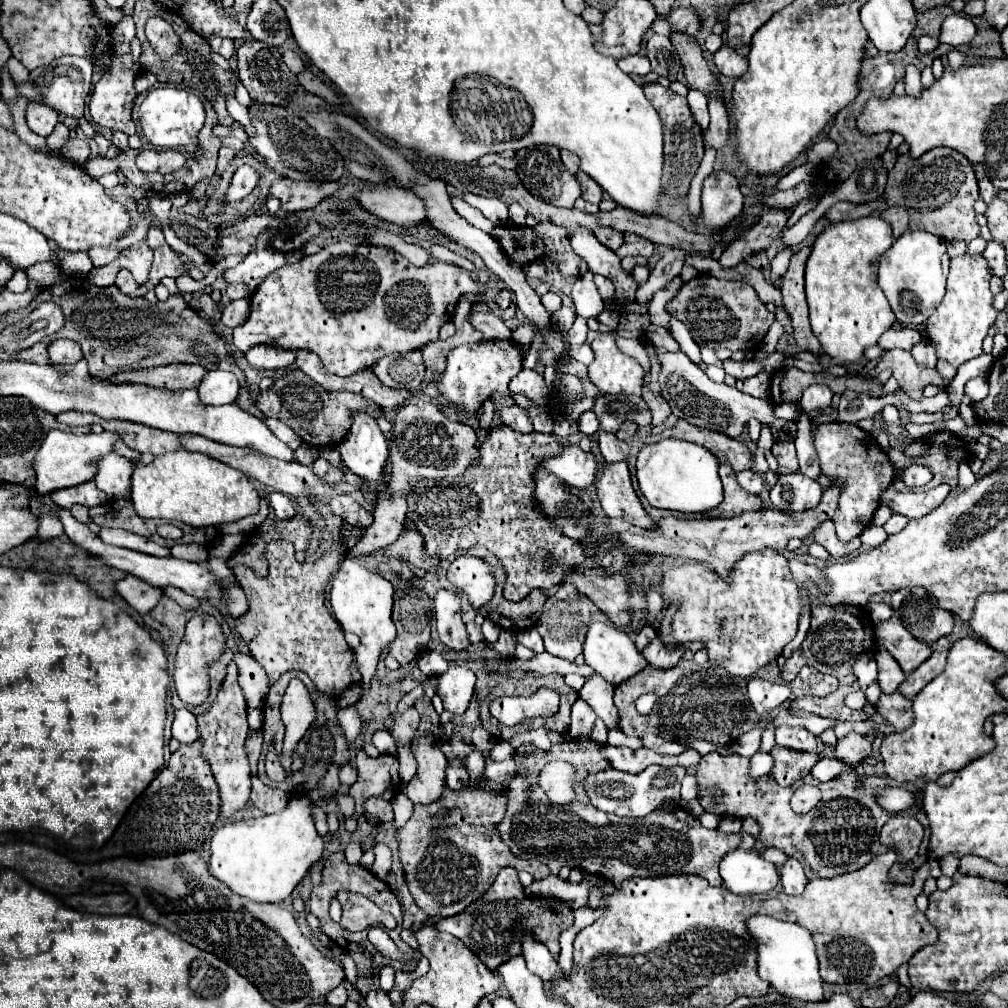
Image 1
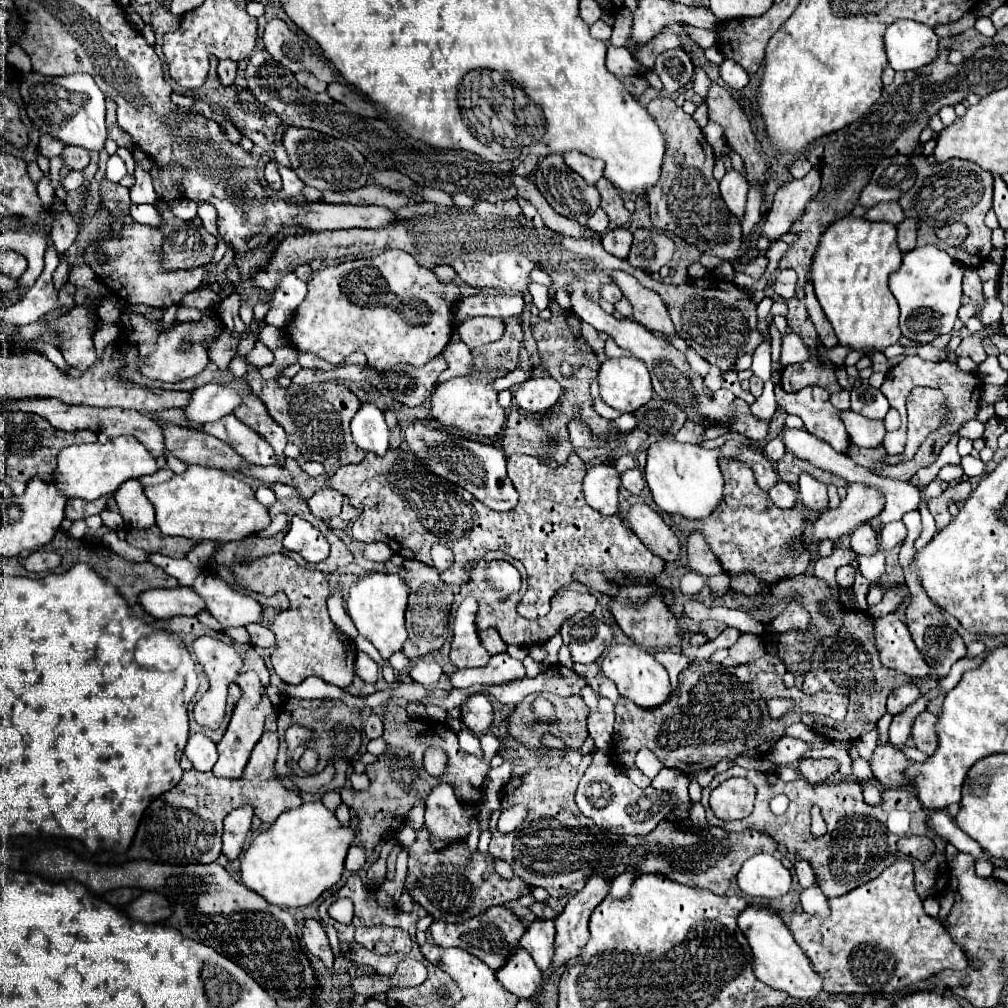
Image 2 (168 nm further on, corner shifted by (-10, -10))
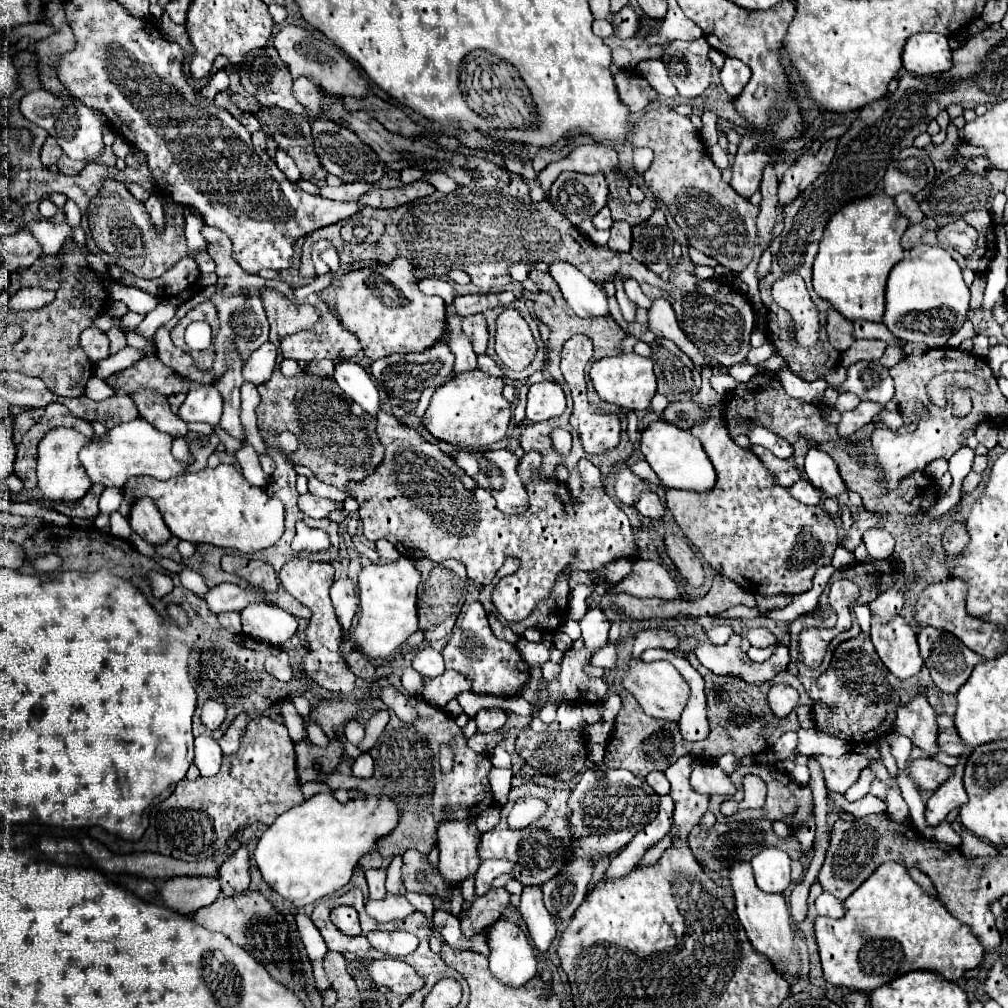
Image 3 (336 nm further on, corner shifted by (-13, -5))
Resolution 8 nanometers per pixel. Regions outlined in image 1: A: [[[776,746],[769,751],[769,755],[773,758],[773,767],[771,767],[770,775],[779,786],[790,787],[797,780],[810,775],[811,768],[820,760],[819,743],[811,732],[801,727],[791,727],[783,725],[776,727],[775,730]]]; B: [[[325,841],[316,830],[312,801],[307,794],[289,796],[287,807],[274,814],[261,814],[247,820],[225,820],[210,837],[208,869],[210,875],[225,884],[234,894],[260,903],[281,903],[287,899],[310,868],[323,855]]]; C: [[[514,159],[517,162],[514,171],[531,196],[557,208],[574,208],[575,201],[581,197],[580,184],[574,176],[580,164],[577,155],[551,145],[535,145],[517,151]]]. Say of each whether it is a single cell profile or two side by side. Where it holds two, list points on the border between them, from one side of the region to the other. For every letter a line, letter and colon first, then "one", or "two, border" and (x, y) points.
A: two, border (776, 745), (796, 751), (807, 751), (819, 757)
B: one
C: two, border (560, 149), (559, 156), (562, 165), (573, 173)

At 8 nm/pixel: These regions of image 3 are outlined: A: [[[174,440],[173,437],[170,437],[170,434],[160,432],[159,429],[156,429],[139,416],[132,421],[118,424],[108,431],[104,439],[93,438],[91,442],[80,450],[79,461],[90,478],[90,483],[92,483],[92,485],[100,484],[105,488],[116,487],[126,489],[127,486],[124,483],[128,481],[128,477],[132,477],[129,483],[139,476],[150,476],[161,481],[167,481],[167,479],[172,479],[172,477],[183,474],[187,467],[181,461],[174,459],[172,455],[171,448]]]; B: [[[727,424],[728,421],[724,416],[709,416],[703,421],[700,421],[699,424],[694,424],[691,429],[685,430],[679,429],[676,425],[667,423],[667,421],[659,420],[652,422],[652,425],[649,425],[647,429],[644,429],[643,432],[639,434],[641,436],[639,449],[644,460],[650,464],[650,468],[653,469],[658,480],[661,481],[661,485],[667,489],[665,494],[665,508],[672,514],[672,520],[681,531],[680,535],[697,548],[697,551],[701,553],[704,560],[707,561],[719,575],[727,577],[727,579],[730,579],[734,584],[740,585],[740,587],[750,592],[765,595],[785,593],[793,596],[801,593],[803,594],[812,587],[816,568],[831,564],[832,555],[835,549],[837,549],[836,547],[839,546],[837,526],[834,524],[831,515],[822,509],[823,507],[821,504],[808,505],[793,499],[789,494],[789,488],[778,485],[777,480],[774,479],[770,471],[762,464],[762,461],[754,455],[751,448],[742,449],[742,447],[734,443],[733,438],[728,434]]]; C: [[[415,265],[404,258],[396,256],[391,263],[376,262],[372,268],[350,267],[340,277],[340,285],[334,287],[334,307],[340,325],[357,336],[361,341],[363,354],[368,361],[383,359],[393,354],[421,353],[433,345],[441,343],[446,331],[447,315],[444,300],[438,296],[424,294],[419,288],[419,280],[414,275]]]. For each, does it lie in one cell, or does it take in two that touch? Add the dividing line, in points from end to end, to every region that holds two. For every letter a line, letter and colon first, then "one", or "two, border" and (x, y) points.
A: one
B: two, border (688, 432), (701, 442), (715, 471), (715, 483), (705, 492), (675, 488), (667, 490)
C: one

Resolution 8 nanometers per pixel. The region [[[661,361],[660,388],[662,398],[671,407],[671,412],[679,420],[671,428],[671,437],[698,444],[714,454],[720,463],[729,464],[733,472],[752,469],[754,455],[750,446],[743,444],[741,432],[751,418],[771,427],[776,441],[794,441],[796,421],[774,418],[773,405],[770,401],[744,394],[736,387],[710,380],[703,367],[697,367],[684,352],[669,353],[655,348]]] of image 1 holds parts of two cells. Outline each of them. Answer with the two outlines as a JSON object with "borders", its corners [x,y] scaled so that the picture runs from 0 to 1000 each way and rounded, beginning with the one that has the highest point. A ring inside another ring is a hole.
{"borders":[[[[650,345],[650,350],[656,358],[655,385],[657,395],[666,404],[666,409],[673,416],[707,429],[713,429],[723,435],[735,436],[737,423],[745,415],[765,424],[770,438],[788,438],[790,433],[790,418],[768,415],[767,402],[764,398],[738,391],[730,384],[704,377],[697,364],[691,364],[679,349],[664,350]]],[[[674,416],[666,425],[666,434],[692,440],[708,450],[714,459],[723,460],[727,468],[746,465],[748,451],[744,442],[737,440],[737,436],[723,435],[713,429],[692,425],[680,417]]]]}

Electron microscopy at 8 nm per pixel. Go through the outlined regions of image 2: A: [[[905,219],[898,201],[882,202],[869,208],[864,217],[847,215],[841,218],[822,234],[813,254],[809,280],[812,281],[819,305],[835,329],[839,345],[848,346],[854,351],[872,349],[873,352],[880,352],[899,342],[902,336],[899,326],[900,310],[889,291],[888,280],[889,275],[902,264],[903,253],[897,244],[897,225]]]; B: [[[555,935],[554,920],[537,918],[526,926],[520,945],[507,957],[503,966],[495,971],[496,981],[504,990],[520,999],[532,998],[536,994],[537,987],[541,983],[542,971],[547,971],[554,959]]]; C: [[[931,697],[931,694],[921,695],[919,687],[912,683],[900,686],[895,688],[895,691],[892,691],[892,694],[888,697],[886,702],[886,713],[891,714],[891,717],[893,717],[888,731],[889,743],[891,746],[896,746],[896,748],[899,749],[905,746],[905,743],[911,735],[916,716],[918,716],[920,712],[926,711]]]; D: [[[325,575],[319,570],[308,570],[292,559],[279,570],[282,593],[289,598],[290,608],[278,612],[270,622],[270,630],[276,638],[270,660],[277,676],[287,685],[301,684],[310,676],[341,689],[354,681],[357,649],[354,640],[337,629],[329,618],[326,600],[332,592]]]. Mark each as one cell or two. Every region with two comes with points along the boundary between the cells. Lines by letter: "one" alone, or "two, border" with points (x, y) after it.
A: two, border (863, 217), (868, 220), (884, 221), (896, 225)
B: two, border (519, 945), (530, 955), (534, 964), (541, 971)
C: two, border (921, 696), (907, 707), (893, 717)
D: one

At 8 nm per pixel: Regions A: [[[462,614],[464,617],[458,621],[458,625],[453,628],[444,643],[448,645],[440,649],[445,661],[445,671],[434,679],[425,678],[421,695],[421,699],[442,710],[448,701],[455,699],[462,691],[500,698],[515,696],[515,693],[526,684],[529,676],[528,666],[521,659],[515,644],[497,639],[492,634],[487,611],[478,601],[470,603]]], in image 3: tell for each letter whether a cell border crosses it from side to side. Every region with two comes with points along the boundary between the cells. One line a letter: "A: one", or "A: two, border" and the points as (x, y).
A: two, border (445, 670), (452, 669), (468, 676), (470, 678), (471, 690)

